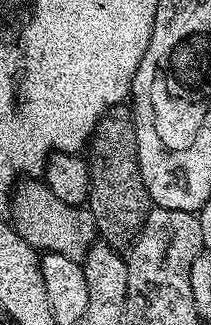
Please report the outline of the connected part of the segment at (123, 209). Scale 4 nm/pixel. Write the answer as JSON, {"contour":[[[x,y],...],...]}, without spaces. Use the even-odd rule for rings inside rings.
{"contour":[[[126,103],[110,108],[99,120],[85,159],[91,166],[91,189],[86,207],[91,209],[95,219],[96,233],[112,248],[126,249],[135,243],[135,237],[145,226],[145,218],[153,207],[139,169],[135,117]]]}

